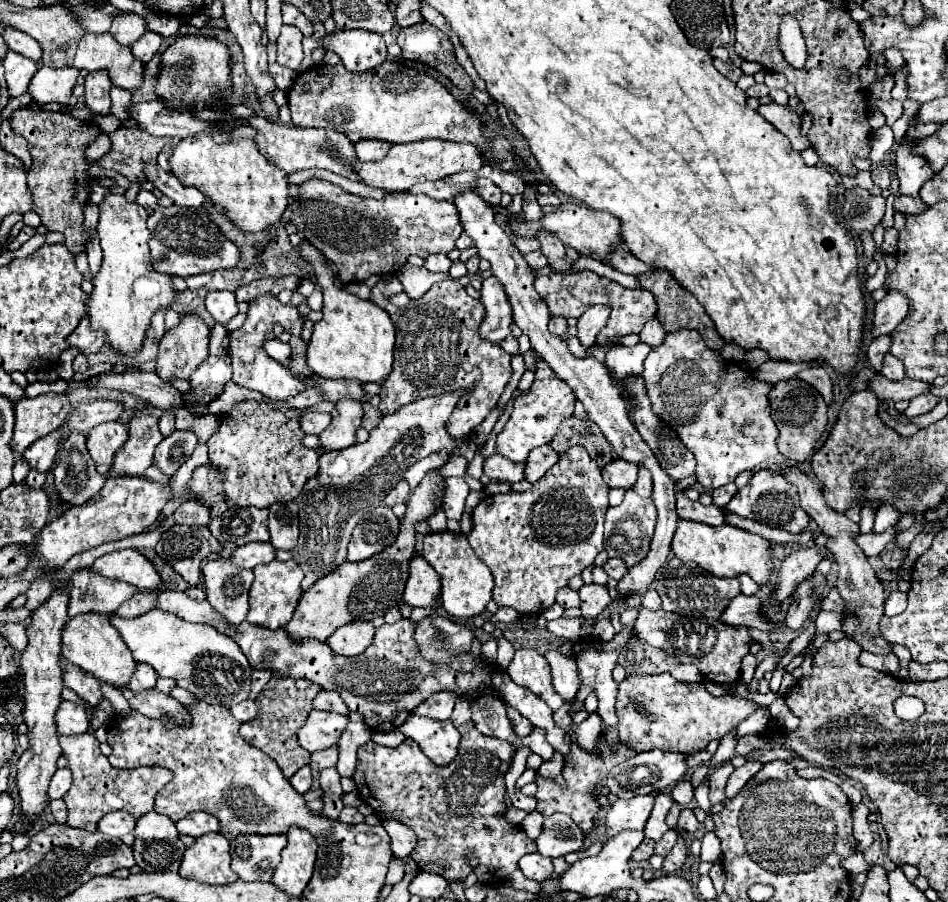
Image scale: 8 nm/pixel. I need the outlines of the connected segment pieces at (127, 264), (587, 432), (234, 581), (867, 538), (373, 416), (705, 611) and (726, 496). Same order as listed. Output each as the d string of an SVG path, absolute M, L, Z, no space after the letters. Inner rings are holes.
M107 194L99 204L97 234L103 248L103 266L93 276L93 292L87 298L87 318L91 328L95 332L103 330L109 346L123 356L135 356L141 350L153 314L157 310L169 310L177 296L172 276L153 270L147 218L149 212L139 204L127 202L123 194Z
M571 416L571 418L563 420L561 434L549 442L549 446L555 448L555 452L559 452L559 454L567 452L569 444L583 444L591 452L591 456L599 462L599 466L605 466L607 462L617 458L615 450L607 442L607 438L599 430L599 426L593 424L593 420L581 420L577 416Z
M215 558L203 566L203 576L205 576L205 594L207 602L227 618L229 624L241 624L247 618L249 612L249 588L253 582L253 572L251 570L241 570L235 564L231 564L225 558Z
M895 528L883 532L883 534L859 534L857 536L857 544L861 546L861 550L865 552L865 556L877 556L889 542L895 540Z
M369 402L363 404L363 424L361 424L361 426L363 426L367 432L371 432L371 430L379 424L381 418L383 418L383 414L379 412L379 408L371 406Z
M671 556L671 560L667 560L667 564L659 570L659 576L655 580L655 590L663 600L663 610L677 612L679 616L687 616L695 620L719 618L721 612L727 608L729 600L741 594L737 578L711 576L711 572L703 572L703 568L699 568L697 564L681 562L675 556Z
M727 484L727 486L723 486L723 488L715 488L715 490L713 490L713 504L725 508L725 506L729 504L729 500L733 498L735 492L737 492L737 486L735 486L735 484Z

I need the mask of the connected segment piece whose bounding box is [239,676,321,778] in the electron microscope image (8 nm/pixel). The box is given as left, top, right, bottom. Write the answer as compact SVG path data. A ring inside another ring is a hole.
M273 676L269 684L263 688L263 692L255 698L259 704L257 718L251 722L241 724L239 732L247 744L263 750L271 760L277 762L277 766L283 770L285 778L291 778L301 766L307 764L309 752L303 750L297 742L297 728L303 726L307 720L307 714L313 710L311 700L317 696L321 688L309 680L295 680L287 676Z

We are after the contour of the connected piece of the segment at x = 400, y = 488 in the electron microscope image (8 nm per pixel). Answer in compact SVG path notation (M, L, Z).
M401 480L385 498L385 504L387 506L395 506L395 504L405 504L407 502L407 496L409 496L409 484L405 480Z

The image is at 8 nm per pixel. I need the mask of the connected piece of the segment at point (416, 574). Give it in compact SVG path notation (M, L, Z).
M413 556L409 564L409 580L403 592L403 600L409 606L431 608L439 600L439 588L441 580L431 564L423 560L423 556Z

